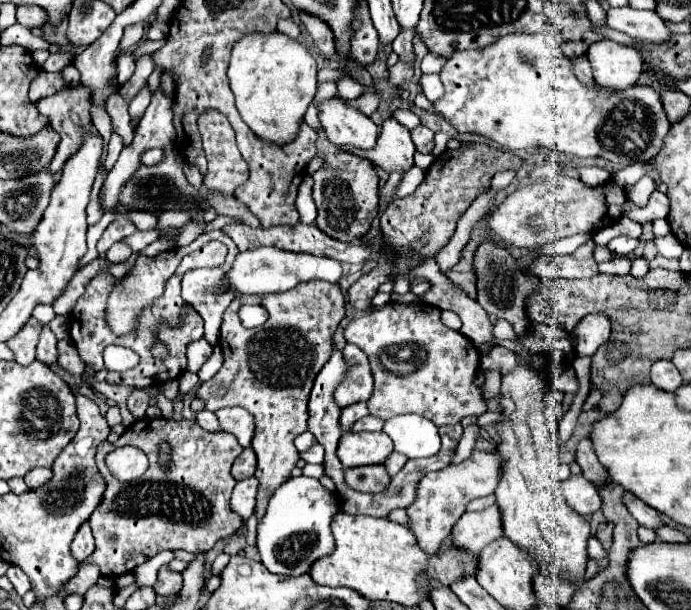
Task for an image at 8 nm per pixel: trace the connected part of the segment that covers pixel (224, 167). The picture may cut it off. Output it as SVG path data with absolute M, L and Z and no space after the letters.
M207 111L199 119L199 133L201 133L201 141L203 141L203 151L209 161L209 169L207 169L207 175L203 177L203 185L211 191L219 191L223 195L233 195L233 191L249 179L249 171L247 171L245 159L241 157L241 153L237 149L235 132L231 129L227 117L217 111Z

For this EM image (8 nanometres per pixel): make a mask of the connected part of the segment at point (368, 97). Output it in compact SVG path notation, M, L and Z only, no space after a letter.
M367 91L367 93L363 93L361 97L357 97L357 99L351 99L351 101L347 101L353 109L357 109L357 111L361 111L361 113L365 113L365 115L369 115L369 109L377 109L377 103L379 103L379 99L371 93L371 91Z

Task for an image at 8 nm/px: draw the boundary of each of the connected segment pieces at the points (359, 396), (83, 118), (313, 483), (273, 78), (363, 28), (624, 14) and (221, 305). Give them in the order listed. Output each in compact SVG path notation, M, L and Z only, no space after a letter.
M347 343L343 353L351 365L351 371L349 371L349 377L345 377L345 381L341 381L341 385L335 389L337 405L347 407L357 401L369 401L373 393L373 377L371 377L371 369L365 353L351 343Z
M81 85L61 89L49 97L35 101L35 107L39 113L49 117L51 127L61 137L55 157L49 165L49 169L53 169L53 175L59 177L61 165L67 161L69 153L77 149L77 141L81 141L81 125L85 131L99 134L91 123L89 89Z
M297 475L289 477L271 497L263 521L257 525L257 549L269 571L281 575L307 573L311 563L335 549L331 517L339 511L337 495L321 485L319 479Z
M271 31L271 33L247 33L243 35L231 49L231 61L229 61L229 83L231 83L231 91L235 93L237 99L237 109L243 117L243 121L251 127L251 131L257 137L263 137L265 141L271 143L289 143L297 129L299 123L309 107L309 103L315 97L317 91L317 65L315 59L311 57L311 53L293 37L281 33L281 31Z
M361 3L357 23L355 23L355 35L351 41L351 51L349 57L357 59L361 65L369 65L375 55L377 55L377 45L379 45L379 35L369 19L369 13L365 9L365 3Z
M629 5L615 7L607 11L607 25L627 33L633 39L641 41L667 41L669 29L665 27L663 19L649 9L633 9Z
M207 295L205 303L201 307L197 307L197 313L205 321L205 339L211 345L219 343L219 327L223 321L223 313L233 299L235 299L235 295Z

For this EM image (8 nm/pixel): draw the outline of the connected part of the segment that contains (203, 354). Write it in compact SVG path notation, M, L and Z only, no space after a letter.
M197 339L197 341L189 343L187 345L187 361L189 361L187 369L197 373L203 367L203 363L211 357L211 353L213 353L213 347L205 339Z

